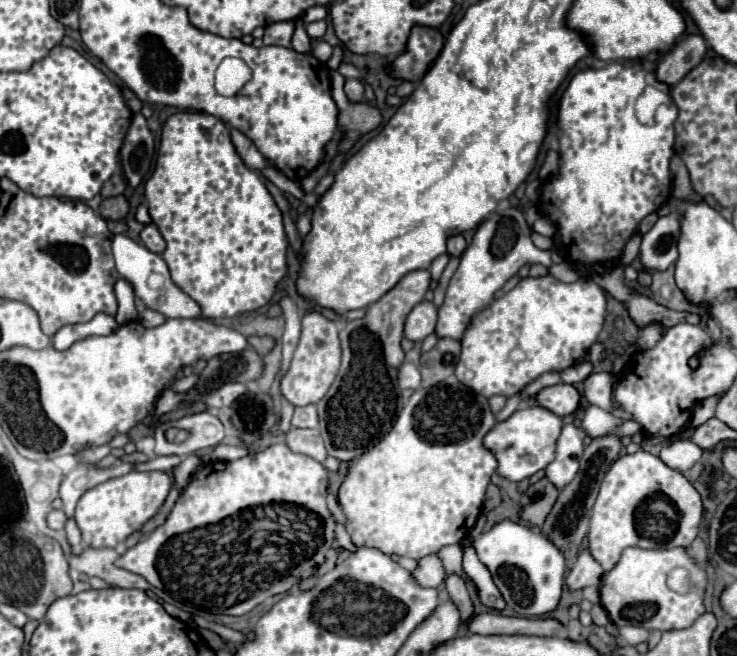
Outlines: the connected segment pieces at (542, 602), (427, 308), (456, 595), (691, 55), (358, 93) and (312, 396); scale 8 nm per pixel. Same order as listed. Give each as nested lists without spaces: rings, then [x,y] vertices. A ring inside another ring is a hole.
[[[503,520],[475,538],[475,550],[479,560],[491,572],[507,606],[519,616],[543,616],[559,606],[567,564],[563,550],[543,532],[535,532],[533,528],[513,520]]]
[[[419,302],[405,322],[405,338],[417,342],[425,340],[429,334],[433,334],[437,324],[437,308],[433,302]]]
[[[449,574],[447,576],[447,592],[451,596],[451,600],[459,606],[461,610],[461,618],[467,620],[473,616],[473,606],[471,606],[471,600],[469,600],[469,594],[467,594],[467,584],[463,580],[463,576],[459,574]]]
[[[687,36],[677,42],[657,64],[655,76],[659,82],[667,86],[675,86],[687,72],[691,72],[705,56],[705,40],[703,36]]]
[[[345,80],[345,94],[351,102],[363,100],[363,84],[359,80]]]
[[[311,310],[301,318],[301,338],[295,348],[289,370],[281,378],[281,394],[293,406],[317,404],[333,384],[341,362],[341,346],[337,336],[337,326],[333,320],[325,318],[321,312]]]

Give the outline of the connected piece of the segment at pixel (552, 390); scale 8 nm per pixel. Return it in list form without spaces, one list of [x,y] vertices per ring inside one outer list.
[[[563,382],[549,386],[549,388],[543,388],[537,394],[537,400],[539,400],[539,406],[555,412],[561,418],[573,414],[581,406],[581,394],[577,392],[577,388],[563,384]]]

